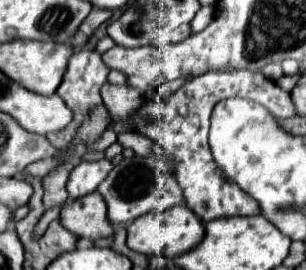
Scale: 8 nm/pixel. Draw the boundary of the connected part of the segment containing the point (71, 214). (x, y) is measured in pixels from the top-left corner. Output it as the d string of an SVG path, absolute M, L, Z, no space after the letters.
M95 191L89 197L67 201L61 209L61 223L77 237L85 237L91 241L111 237L113 225L107 219L107 207L103 197Z

